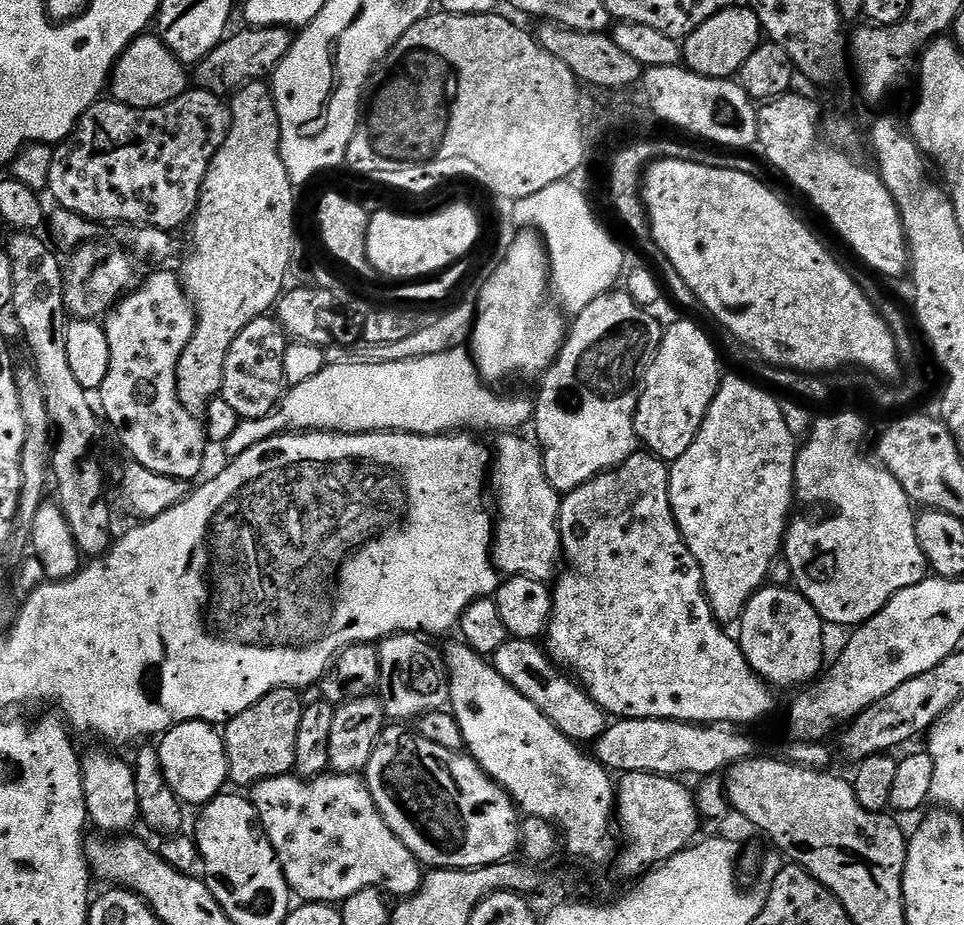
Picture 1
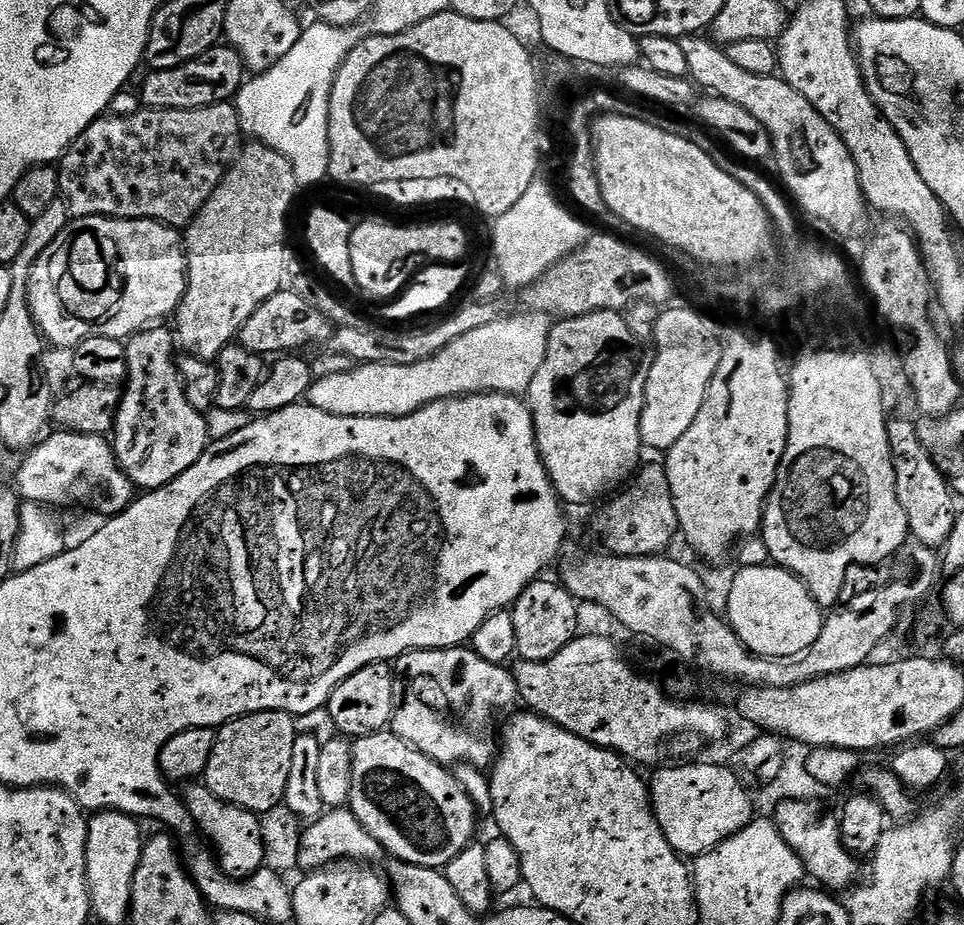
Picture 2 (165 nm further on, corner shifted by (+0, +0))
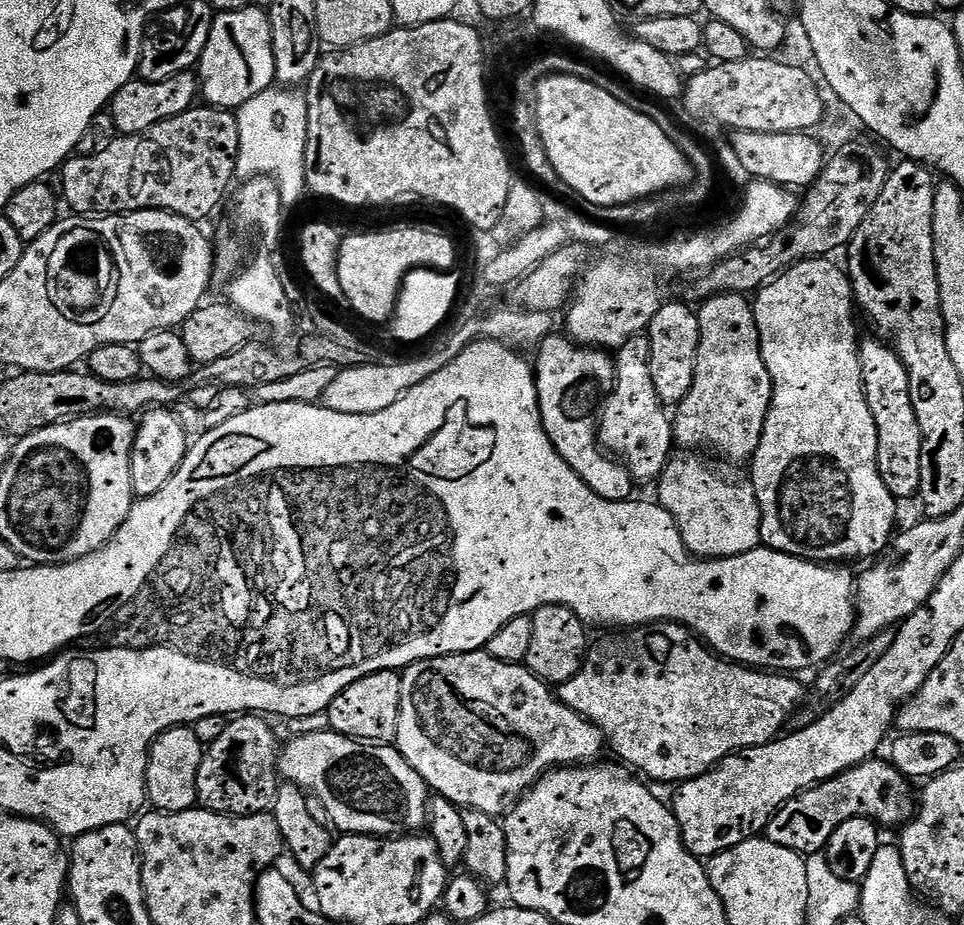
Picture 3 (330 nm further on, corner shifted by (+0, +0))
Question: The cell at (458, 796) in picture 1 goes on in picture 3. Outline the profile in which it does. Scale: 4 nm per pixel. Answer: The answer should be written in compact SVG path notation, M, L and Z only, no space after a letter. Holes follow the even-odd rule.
M331 730L323 731L304 732L294 737L285 748L283 745L278 756L278 772L285 781L292 781L303 790L311 790L319 798L322 806L326 806L326 814L330 814L331 827L337 833L391 838L397 834L419 833L427 825L428 783L414 766L410 766L410 762L406 762L406 758L402 758L396 747L351 740Z

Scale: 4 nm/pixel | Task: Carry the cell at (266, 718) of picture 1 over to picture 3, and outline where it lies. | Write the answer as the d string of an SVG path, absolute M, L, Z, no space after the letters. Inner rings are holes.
M260 714L237 715L225 723L216 741L207 745L198 770L199 807L227 816L253 816L273 807L278 787L278 744L276 748L276 736L267 722Z

